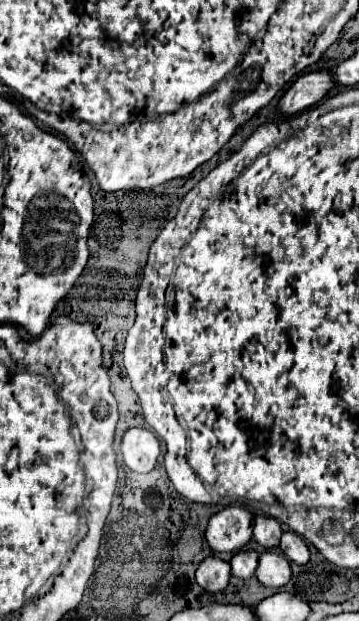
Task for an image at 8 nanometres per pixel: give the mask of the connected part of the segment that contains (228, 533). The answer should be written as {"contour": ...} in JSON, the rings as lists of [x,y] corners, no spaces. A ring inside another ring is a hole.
{"contour":[[[225,507],[211,517],[205,537],[215,551],[237,551],[253,537],[253,515],[243,507]]]}

